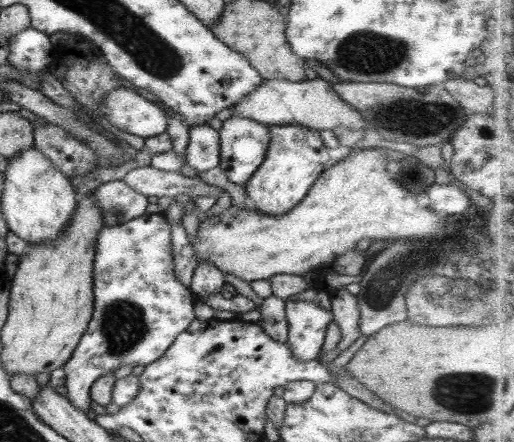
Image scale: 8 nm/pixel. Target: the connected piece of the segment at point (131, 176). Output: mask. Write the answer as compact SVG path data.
M150 166L126 168L121 179L130 189L141 193L151 200L157 197L174 197L175 195L190 195L218 198L220 188L206 184L198 176L182 176L180 171L160 171Z

